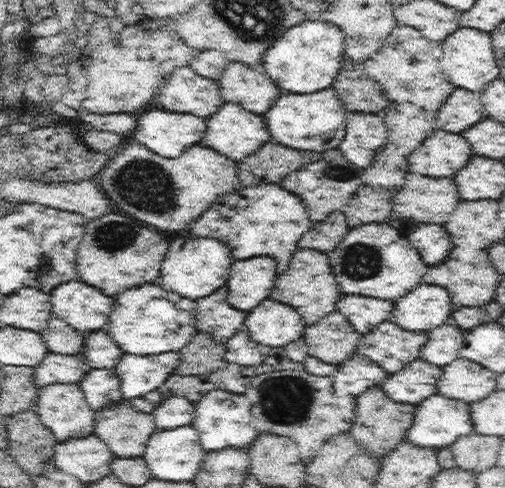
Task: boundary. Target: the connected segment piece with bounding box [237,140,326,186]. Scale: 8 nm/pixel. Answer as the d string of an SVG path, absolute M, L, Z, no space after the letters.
M273 140L264 144L248 160L237 163L238 176L242 186L280 184L291 172L324 158L326 158L324 151L301 151Z

